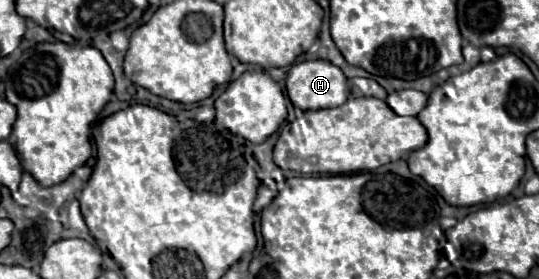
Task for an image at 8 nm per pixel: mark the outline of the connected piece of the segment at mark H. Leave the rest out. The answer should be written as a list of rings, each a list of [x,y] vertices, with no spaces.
[[[327,60],[299,62],[287,72],[287,94],[293,106],[301,110],[337,108],[349,96],[349,82]]]

